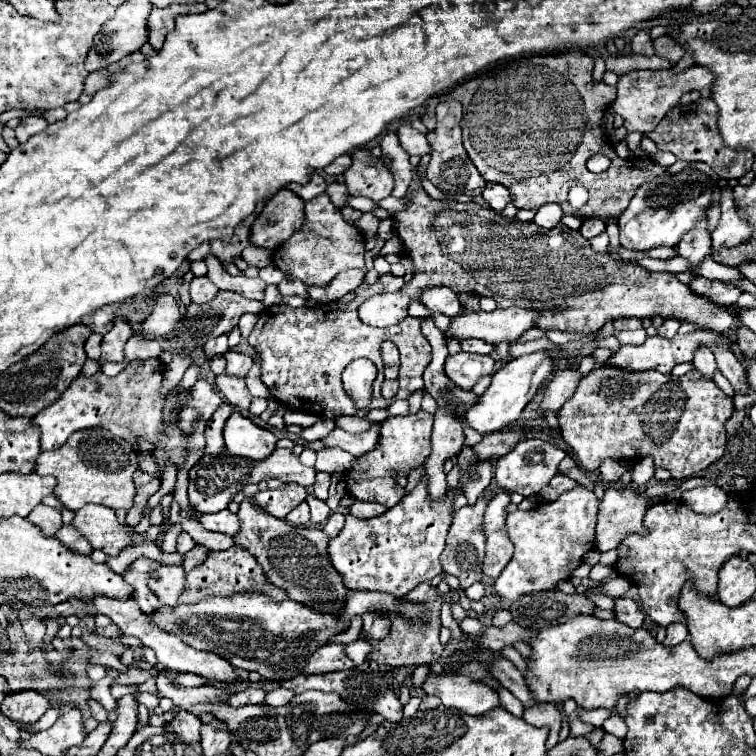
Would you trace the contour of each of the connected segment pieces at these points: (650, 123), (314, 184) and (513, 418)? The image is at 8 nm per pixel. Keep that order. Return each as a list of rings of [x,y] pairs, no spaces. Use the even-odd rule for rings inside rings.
[[[692,65],[690,69],[686,69],[684,73],[672,73],[670,69],[644,69],[644,71],[630,71],[626,75],[622,75],[618,81],[618,95],[614,99],[612,111],[622,115],[624,119],[624,127],[628,131],[640,131],[640,133],[650,133],[652,129],[656,129],[656,125],[664,119],[664,115],[678,103],[678,99],[684,93],[690,91],[700,91],[702,97],[710,97],[710,85],[712,85],[714,77],[712,73],[708,73],[708,69]]]
[[[314,173],[312,179],[306,185],[290,183],[290,185],[286,185],[286,189],[294,191],[296,195],[300,195],[304,201],[310,201],[310,199],[314,199],[314,197],[318,197],[318,195],[322,195],[326,191],[326,181],[318,173]]]
[[[534,351],[530,355],[522,355],[518,359],[508,361],[502,369],[498,369],[492,377],[490,387],[486,389],[484,395],[480,395],[478,405],[474,405],[466,413],[466,423],[468,427],[480,431],[480,433],[494,433],[504,427],[510,427],[512,423],[518,421],[522,409],[526,407],[528,401],[538,393],[538,389],[548,381],[548,377],[554,371],[554,359],[548,355],[548,351]]]

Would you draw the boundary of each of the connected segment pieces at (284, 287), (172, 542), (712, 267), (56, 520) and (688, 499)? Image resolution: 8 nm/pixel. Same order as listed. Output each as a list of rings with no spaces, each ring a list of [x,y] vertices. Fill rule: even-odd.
[[[286,277],[278,283],[278,291],[282,295],[298,295],[302,299],[308,299],[308,287],[296,279],[290,279],[290,277]]]
[[[172,525],[166,533],[164,533],[164,543],[162,543],[162,551],[176,551],[176,537],[182,533],[182,527],[180,525]]]
[[[706,257],[700,265],[700,275],[702,277],[708,277],[708,279],[720,279],[720,281],[732,281],[732,283],[738,283],[744,279],[742,271],[740,269],[734,269],[734,267],[726,267],[726,265],[720,265],[716,261],[712,261],[712,257]]]
[[[36,505],[32,509],[32,513],[26,517],[30,523],[34,523],[36,527],[42,529],[42,533],[46,537],[54,537],[54,533],[62,527],[62,517],[60,517],[60,511],[54,509],[54,507],[48,507],[48,505]]]
[[[716,485],[690,489],[682,495],[682,499],[692,511],[702,513],[702,515],[714,515],[728,505],[728,495],[724,491],[720,491],[720,487],[716,487]]]

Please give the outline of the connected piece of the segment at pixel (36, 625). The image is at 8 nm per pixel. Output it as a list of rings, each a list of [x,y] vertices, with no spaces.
[[[34,620],[25,621],[22,624],[26,638],[29,638],[29,643],[40,646],[43,643],[43,639],[46,627],[44,623],[36,622]]]

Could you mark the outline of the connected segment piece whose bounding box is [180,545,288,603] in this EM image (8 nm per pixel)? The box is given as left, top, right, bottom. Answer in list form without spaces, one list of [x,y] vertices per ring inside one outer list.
[[[234,545],[226,551],[208,551],[208,557],[204,559],[204,563],[194,567],[186,575],[186,589],[180,595],[180,603],[192,603],[192,601],[200,601],[200,597],[206,597],[206,595],[228,595],[228,593],[236,593],[244,589],[260,589],[262,593],[268,593],[274,601],[284,601],[288,597],[284,589],[272,585],[266,579],[256,557],[250,555],[248,549]]]

